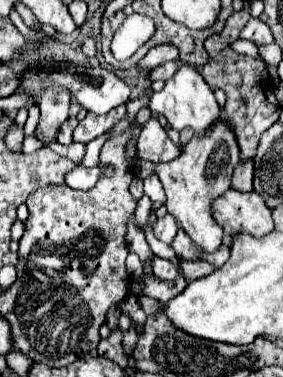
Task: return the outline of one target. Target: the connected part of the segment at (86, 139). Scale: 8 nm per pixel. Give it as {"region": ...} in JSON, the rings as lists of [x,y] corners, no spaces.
{"region":[[[120,105],[114,111],[110,111],[108,115],[86,115],[78,123],[78,127],[74,129],[72,139],[80,141],[80,143],[90,143],[92,139],[104,135],[106,129],[112,129],[124,115],[126,115],[126,107],[124,105]]]}

